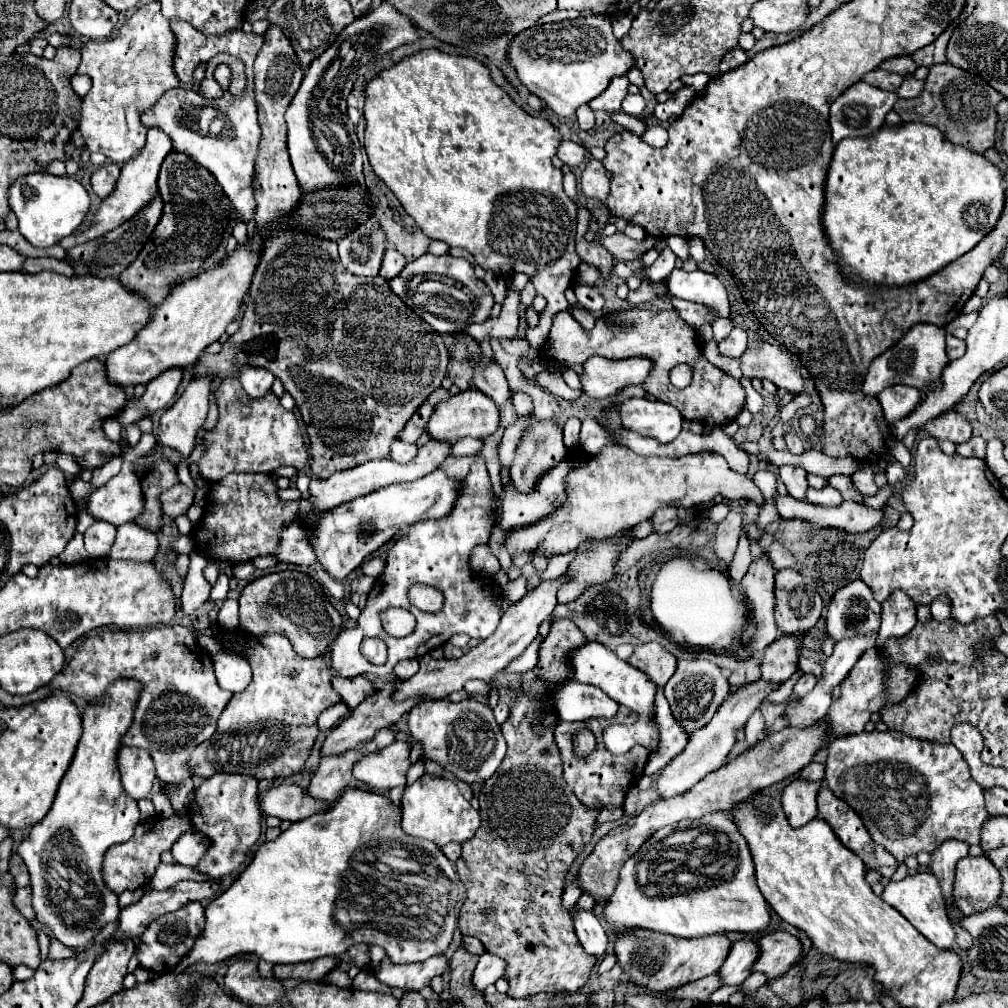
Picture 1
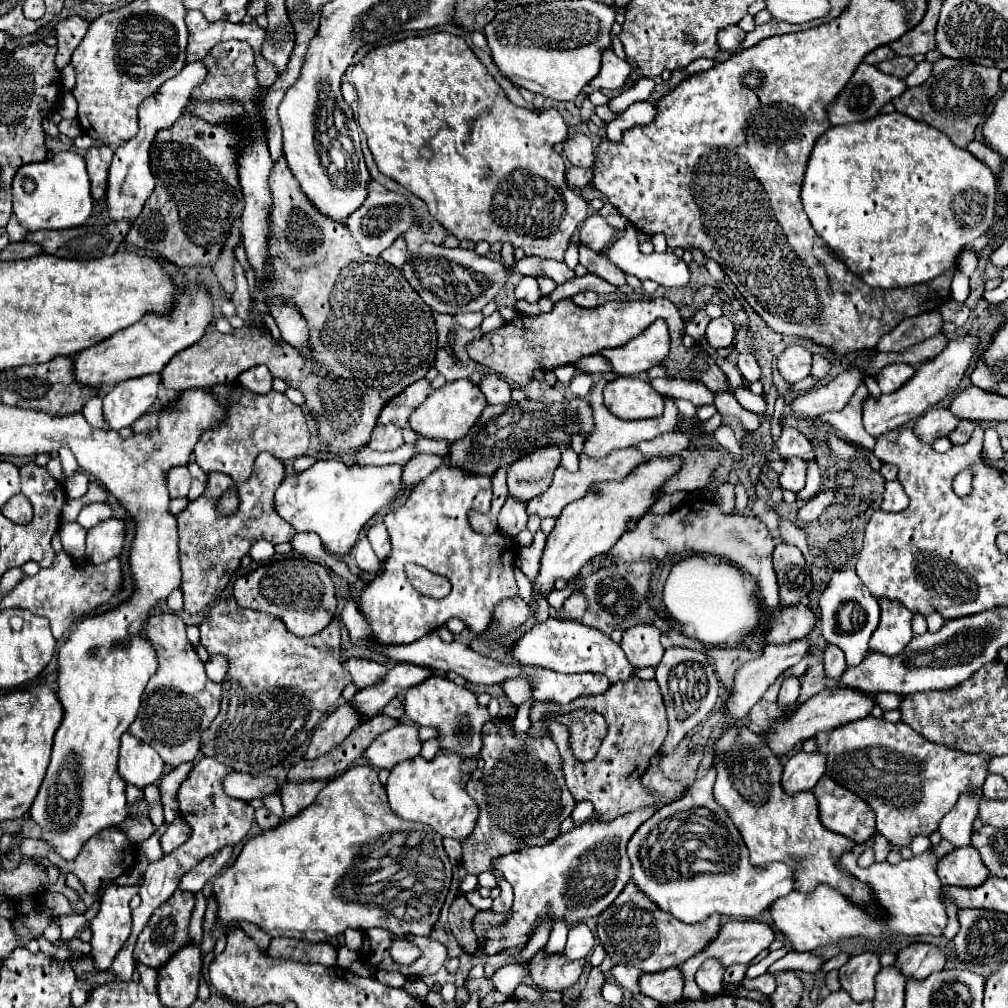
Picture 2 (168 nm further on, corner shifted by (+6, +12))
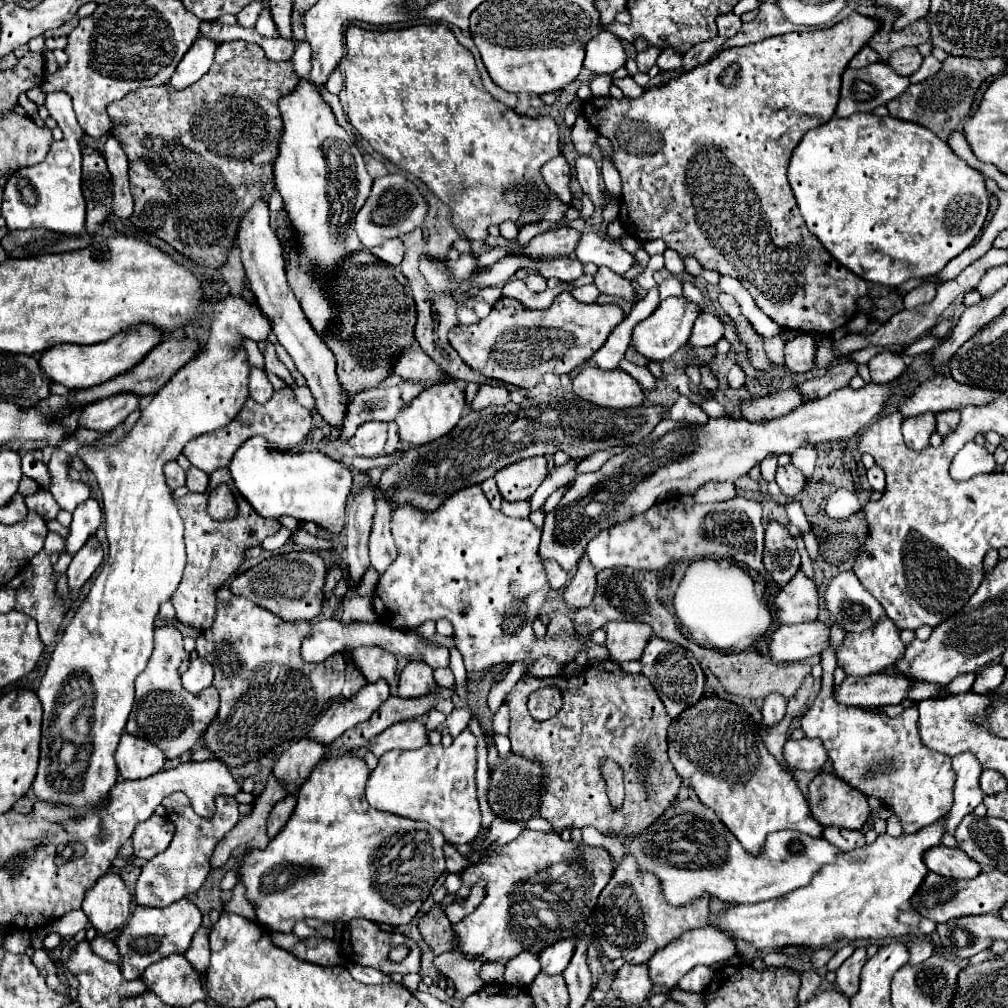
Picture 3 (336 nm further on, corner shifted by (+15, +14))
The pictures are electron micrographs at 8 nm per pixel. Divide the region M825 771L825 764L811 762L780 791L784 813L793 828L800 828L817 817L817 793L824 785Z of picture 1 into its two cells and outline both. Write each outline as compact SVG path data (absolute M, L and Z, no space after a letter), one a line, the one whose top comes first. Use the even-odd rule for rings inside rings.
M811 762L808 766L802 768L797 776L804 778L805 780L812 780L812 782L817 781L824 783L824 778L826 778L825 771L825 764L819 762Z
M795 776L780 791L784 813L793 828L800 828L817 817L817 793L823 785L823 782Z

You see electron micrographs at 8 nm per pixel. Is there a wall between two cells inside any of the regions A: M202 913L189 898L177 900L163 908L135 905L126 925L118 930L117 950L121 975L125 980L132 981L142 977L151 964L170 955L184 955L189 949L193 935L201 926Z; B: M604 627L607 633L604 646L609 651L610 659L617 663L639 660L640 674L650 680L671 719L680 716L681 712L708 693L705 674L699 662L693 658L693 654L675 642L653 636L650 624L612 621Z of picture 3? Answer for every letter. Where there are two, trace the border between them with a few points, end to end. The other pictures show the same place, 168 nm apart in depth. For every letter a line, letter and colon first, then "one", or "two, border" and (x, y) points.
A: one
B: two, border (651, 634), (642, 649), (639, 659)

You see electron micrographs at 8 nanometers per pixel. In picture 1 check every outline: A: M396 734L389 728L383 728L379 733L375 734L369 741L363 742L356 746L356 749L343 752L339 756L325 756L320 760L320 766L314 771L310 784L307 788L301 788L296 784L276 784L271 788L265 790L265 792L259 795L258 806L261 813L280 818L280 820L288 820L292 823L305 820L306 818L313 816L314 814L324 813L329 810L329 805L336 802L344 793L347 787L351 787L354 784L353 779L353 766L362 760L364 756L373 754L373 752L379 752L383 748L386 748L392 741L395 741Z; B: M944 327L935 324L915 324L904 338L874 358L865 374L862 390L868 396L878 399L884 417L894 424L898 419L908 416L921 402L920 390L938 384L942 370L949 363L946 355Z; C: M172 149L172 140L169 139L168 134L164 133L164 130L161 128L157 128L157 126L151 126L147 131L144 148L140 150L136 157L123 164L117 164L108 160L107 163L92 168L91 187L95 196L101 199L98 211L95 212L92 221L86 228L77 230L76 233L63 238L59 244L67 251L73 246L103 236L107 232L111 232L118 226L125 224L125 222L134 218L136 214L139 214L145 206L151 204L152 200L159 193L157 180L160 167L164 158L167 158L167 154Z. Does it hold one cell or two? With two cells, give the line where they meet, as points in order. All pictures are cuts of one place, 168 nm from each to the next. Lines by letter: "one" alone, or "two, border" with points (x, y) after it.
A: two, border (305, 789), (310, 796), (324, 801), (328, 805)
B: two, border (920, 389), (913, 385), (898, 383), (884, 387), (874, 396)
C: two, border (120, 164), (120, 171), (115, 185), (110, 193), (101, 199)

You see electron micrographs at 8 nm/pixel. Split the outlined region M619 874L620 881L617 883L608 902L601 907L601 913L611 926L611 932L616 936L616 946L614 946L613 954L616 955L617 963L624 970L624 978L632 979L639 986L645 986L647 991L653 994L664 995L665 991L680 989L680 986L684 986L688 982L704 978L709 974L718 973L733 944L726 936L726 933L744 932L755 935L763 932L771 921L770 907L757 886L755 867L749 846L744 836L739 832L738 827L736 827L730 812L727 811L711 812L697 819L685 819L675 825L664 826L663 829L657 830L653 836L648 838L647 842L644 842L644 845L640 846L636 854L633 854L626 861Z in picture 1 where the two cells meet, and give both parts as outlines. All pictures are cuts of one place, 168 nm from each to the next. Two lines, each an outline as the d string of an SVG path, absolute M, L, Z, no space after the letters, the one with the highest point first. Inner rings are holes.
M727 811L711 812L697 819L685 819L675 825L664 826L663 829L657 830L653 836L648 838L647 842L644 842L644 845L640 846L636 854L633 854L632 857L626 861L624 867L620 869L619 874L619 883L617 883L608 902L601 907L603 918L605 918L606 922L611 926L611 932L613 932L614 935L633 933L637 931L637 929L652 930L656 931L656 933L669 934L672 935L672 937L687 939L729 932L744 932L755 935L756 933L763 932L771 921L770 907L757 886L755 867L749 846L744 836L739 832L738 827L736 827L736 823L733 821L733 818L731 818L730 812Z
M637 929L633 933L615 936L613 954L624 970L624 978L632 979L639 986L645 986L647 991L658 995L664 995L668 990L680 989L680 986L709 974L718 973L733 944L726 933L687 939Z

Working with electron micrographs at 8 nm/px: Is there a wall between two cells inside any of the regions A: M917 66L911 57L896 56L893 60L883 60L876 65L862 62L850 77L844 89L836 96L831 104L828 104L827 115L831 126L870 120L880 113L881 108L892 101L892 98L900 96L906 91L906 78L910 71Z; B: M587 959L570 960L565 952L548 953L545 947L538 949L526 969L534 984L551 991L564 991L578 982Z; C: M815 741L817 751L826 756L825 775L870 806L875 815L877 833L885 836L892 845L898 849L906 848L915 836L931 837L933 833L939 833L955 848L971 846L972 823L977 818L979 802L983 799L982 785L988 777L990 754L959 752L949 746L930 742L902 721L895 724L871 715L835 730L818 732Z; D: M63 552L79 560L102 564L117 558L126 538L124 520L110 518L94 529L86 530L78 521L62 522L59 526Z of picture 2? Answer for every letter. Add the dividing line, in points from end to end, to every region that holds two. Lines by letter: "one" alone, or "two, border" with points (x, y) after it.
A: two, border (874, 65), (884, 73), (902, 79)
B: one
C: two, border (980, 799), (973, 794), (963, 793), (939, 820), (937, 832)
D: two, border (87, 530), (84, 539), (84, 559)

